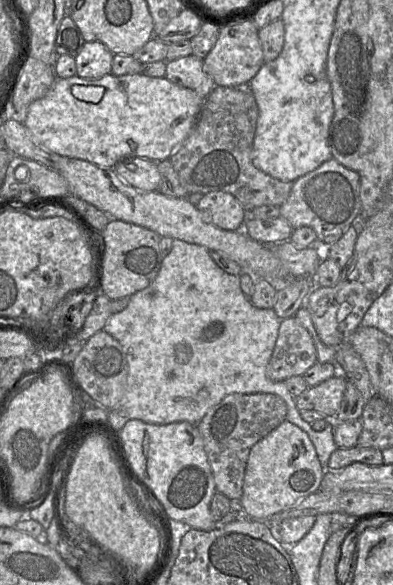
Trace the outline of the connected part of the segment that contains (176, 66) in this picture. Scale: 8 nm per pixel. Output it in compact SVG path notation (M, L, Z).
M193 54L166 61L165 77L175 84L194 90L202 97L207 97L216 86L204 70L203 59Z

